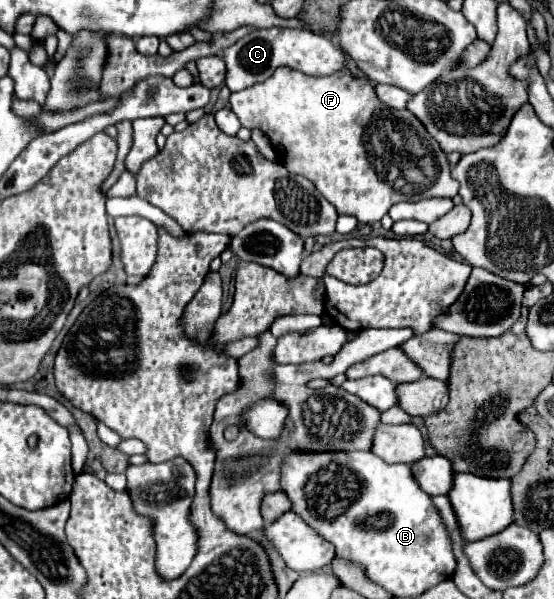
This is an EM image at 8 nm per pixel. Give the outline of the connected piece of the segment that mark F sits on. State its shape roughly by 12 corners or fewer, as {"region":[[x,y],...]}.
{"region":[[348,68],[232,93],[340,214],[454,198],[446,154]]}

